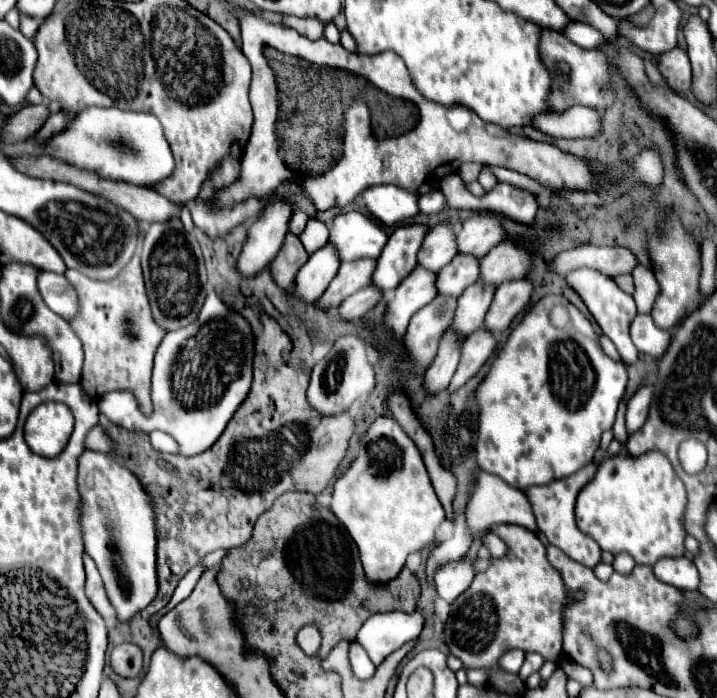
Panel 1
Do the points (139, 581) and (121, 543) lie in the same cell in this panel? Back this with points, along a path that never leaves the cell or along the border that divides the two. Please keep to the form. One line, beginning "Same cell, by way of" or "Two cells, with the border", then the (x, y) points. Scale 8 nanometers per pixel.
Same cell, by way of (130, 562)

